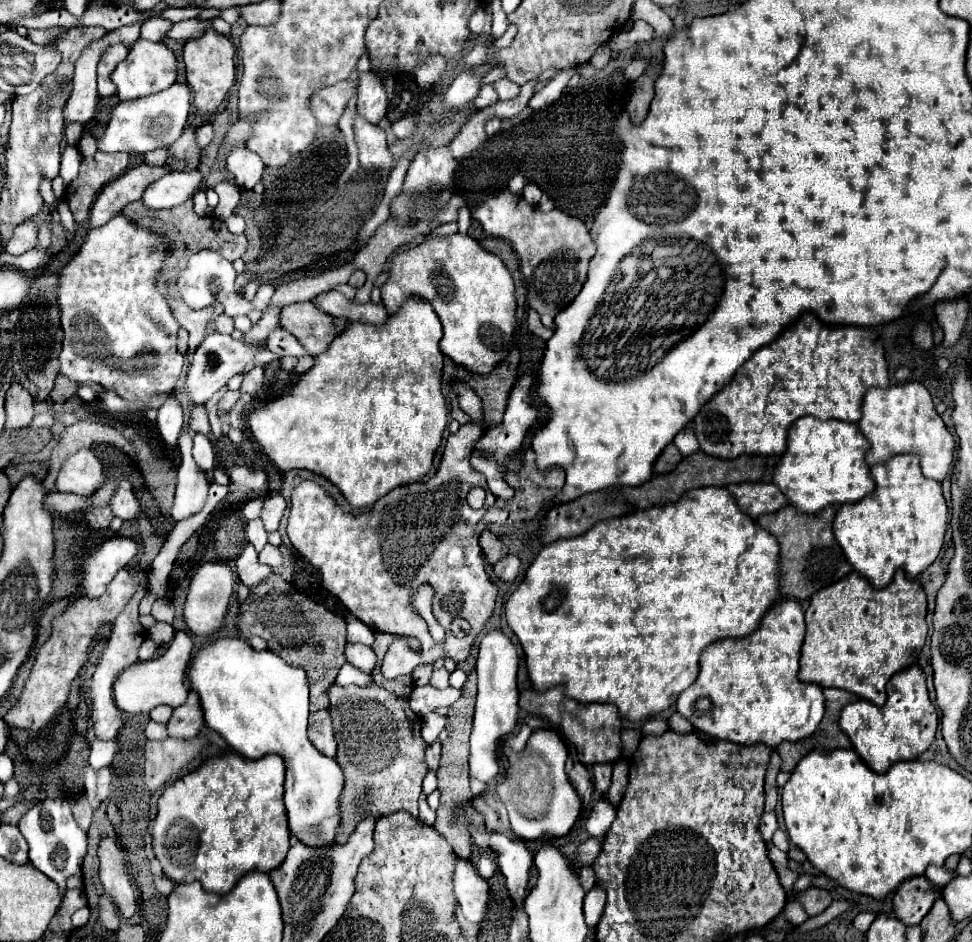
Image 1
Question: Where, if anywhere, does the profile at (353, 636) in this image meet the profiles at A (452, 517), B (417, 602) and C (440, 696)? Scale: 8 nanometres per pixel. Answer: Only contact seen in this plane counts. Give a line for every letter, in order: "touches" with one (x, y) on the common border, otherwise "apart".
A: touches (362, 622)
B: apart
C: apart

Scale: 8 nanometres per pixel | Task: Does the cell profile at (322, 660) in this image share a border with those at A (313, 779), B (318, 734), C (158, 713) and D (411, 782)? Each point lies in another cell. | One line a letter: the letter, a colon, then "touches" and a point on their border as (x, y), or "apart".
A: touches (295, 666)
B: touches (317, 710)
C: apart
D: touches (327, 695)

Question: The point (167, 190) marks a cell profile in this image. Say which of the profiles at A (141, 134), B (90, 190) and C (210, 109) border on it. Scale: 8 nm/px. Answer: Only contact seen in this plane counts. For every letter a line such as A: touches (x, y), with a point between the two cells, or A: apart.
A: apart
B: apart
C: apart

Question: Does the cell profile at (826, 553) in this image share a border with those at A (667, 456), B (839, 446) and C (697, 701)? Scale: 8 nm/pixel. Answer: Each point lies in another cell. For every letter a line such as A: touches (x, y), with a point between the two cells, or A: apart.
A: apart
B: touches (813, 512)
C: touches (791, 598)

